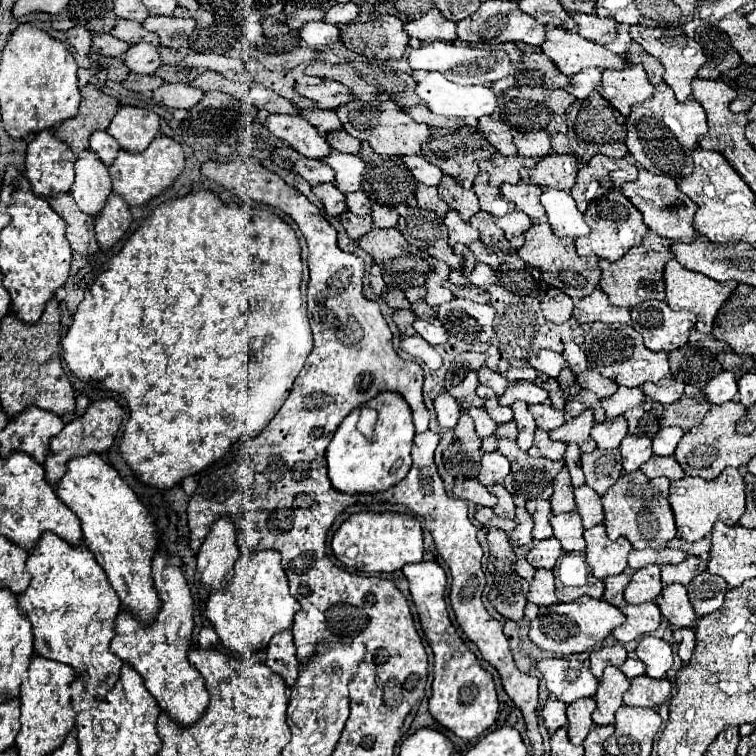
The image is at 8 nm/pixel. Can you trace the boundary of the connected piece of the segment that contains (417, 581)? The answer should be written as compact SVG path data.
M418 562L406 564L402 568L408 584L412 602L416 606L424 638L434 652L434 680L432 680L432 696L428 700L428 710L432 718L454 732L458 738L474 740L482 736L498 716L498 700L492 676L480 666L478 658L468 650L464 640L458 636L452 626L446 610L446 574L438 562Z

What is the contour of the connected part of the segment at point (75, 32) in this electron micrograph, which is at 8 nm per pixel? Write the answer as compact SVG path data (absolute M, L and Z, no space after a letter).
M72 26L68 32L66 32L66 40L68 44L82 56L86 56L90 52L90 38L92 34L84 28L84 26Z

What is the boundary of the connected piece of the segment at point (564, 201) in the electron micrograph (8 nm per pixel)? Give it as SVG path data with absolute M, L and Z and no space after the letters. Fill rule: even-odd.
M544 188L540 194L540 204L544 206L548 224L552 226L552 232L556 236L580 238L590 234L584 216L578 212L574 198L568 192L556 188Z

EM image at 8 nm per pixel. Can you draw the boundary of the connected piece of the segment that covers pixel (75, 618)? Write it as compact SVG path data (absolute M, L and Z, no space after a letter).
M44 534L36 548L30 552L26 562L32 582L24 590L24 594L18 596L18 606L26 614L26 618L32 624L34 634L34 654L56 660L62 664L72 666L76 676L86 678L86 690L92 692L96 698L106 698L108 690L118 682L122 660L110 654L110 640L114 638L114 620L120 612L120 600L116 592L112 590L104 570L100 564L92 558L92 554L86 550L86 546L70 546L56 534Z

